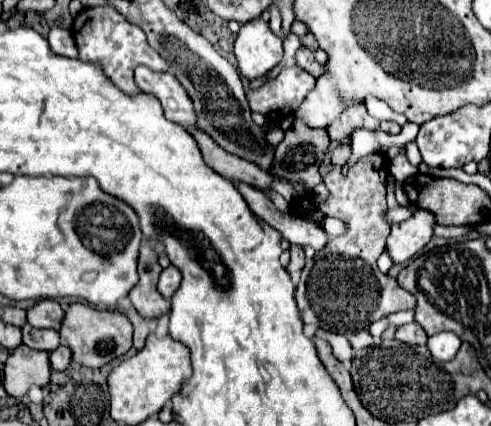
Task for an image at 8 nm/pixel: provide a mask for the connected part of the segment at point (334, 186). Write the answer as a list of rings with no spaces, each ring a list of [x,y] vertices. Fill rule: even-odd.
[[[340,143],[332,151],[332,171],[324,177],[324,185],[330,195],[318,205],[324,215],[344,221],[348,231],[330,239],[328,245],[314,255],[314,261],[306,263],[296,287],[296,303],[302,321],[332,333],[362,331],[390,313],[414,307],[414,297],[402,289],[396,279],[380,273],[376,267],[376,259],[384,251],[386,235],[390,233],[390,225],[382,219],[382,213],[386,211],[386,179],[390,161],[382,155],[380,161],[374,161],[372,155],[362,157],[348,167],[346,175],[342,175],[342,167],[348,163],[350,155],[350,143]]]

